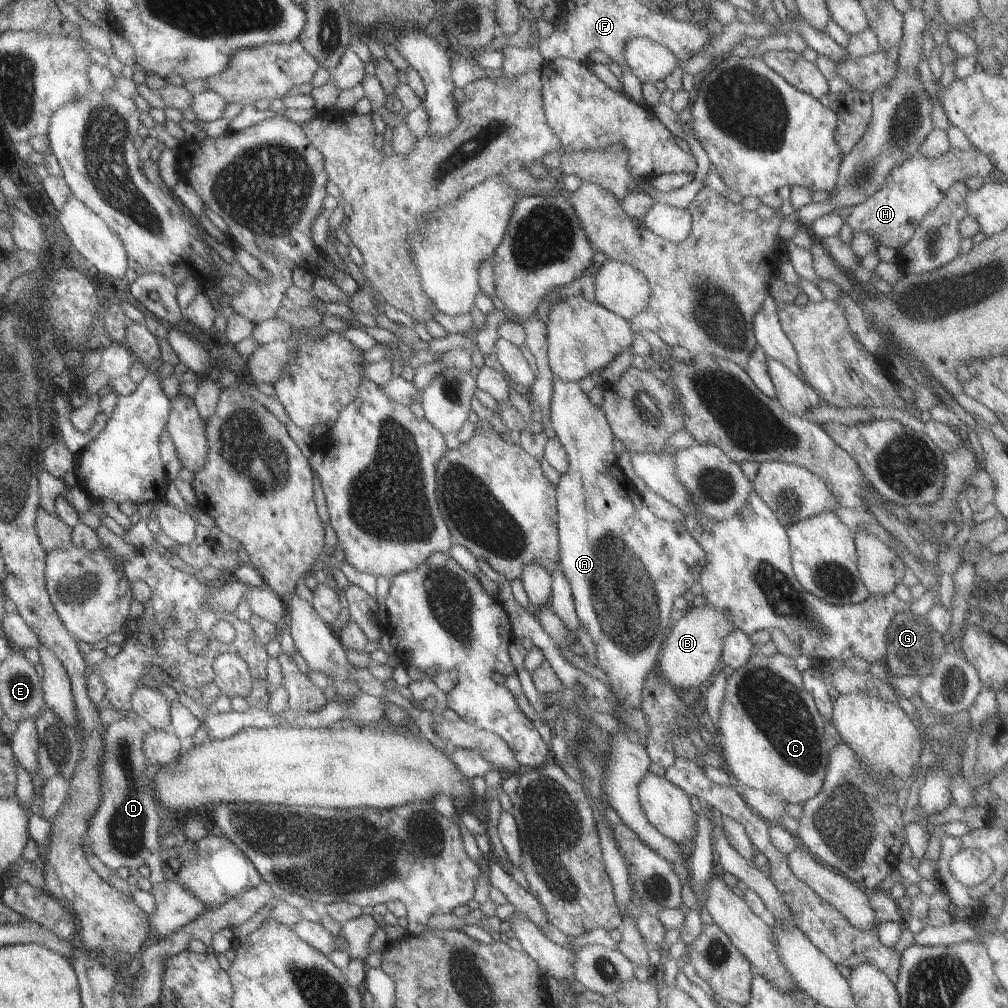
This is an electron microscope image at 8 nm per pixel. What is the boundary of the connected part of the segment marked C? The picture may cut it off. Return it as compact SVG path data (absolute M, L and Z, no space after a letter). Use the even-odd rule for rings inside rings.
M753 652L749 660L747 660L741 668L732 671L726 678L724 695L719 707L718 720L715 726L715 734L718 740L717 746L719 746L721 756L724 758L727 773L732 774L734 780L739 782L739 785L752 789L763 789L768 793L777 793L785 803L795 802L795 804L803 804L808 798L815 796L815 794L821 790L829 752L827 745L825 745L825 739L823 738L823 726L825 722L823 722L822 716L816 709L816 704L812 696L802 687L802 676L800 673L801 672L795 669L793 656L789 657L781 653L765 656L759 652Z

